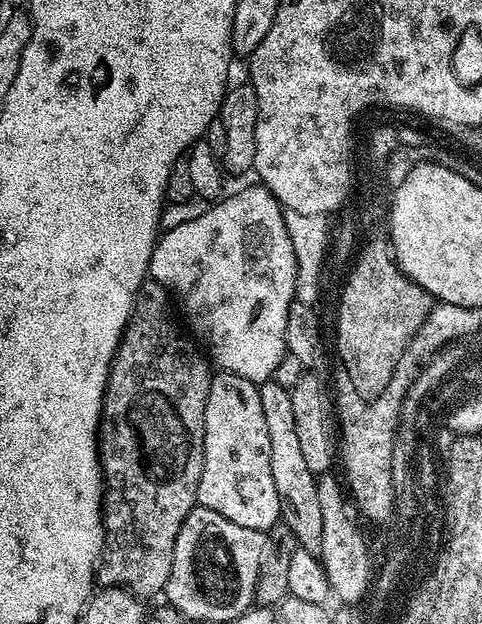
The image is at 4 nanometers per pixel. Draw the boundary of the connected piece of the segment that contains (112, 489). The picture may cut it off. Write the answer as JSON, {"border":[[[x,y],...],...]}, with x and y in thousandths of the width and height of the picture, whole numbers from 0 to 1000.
{"border":[[[303,446],[284,465],[268,519],[226,587],[205,686],[218,878],[210,881],[197,928],[212,942],[247,941],[286,957],[332,955],[340,949],[355,918],[363,861],[384,830],[411,811],[409,785],[425,731],[425,651],[438,606],[436,583],[411,551],[390,535],[384,538],[359,513],[351,479],[355,486],[353,468],[320,447]]]}

